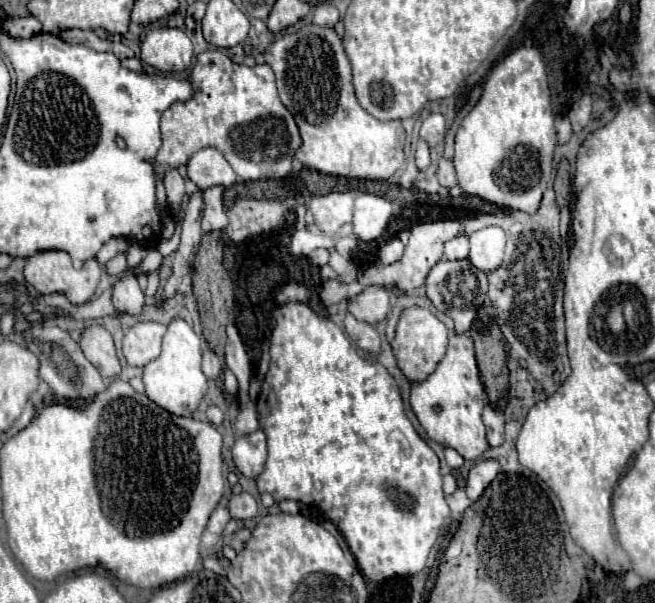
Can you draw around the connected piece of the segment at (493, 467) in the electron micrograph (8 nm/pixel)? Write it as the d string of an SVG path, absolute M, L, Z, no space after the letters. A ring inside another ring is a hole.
M482 460L476 466L472 466L468 474L468 482L466 482L468 498L476 502L486 490L486 486L496 478L498 472L500 472L500 464L496 460Z

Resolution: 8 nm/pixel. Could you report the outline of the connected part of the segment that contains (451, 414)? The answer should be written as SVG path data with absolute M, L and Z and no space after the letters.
M404 294L396 300L392 314L388 318L388 326L386 326L386 338L388 340L394 338L396 320L400 316L400 312L408 306L430 308L450 330L450 334L448 334L450 344L448 344L444 360L438 364L436 372L426 382L412 386L410 406L412 406L416 418L418 418L418 422L422 424L422 428L426 430L426 434L434 442L438 442L444 448L454 448L464 460L478 460L490 448L490 444L486 442L486 428L484 428L482 416L480 416L484 404L488 402L488 396L486 396L484 384L480 380L472 338L468 334L456 334L454 326L452 326L452 318L448 318L446 314L440 314L440 310L436 310L432 306L432 302L428 302L426 296L406 296Z

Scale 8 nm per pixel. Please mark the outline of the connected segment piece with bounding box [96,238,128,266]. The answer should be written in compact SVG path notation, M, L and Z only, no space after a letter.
M112 238L112 240L106 242L106 244L102 246L102 250L96 254L96 260L98 260L100 266L104 266L108 260L112 260L112 258L118 256L118 254L124 254L126 250L128 250L128 244L126 244L124 238Z

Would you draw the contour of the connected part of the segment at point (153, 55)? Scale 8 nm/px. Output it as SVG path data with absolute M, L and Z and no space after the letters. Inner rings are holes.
M154 28L142 42L142 60L158 70L186 70L192 62L192 42L178 28Z

